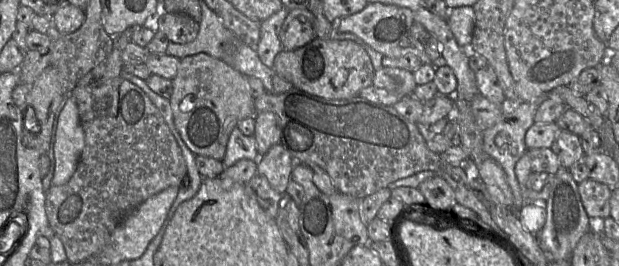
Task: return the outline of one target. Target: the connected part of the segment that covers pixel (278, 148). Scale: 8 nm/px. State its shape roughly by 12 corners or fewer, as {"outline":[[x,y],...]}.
{"outline":[[276,144],[259,157],[257,174],[284,195],[296,161]]}

